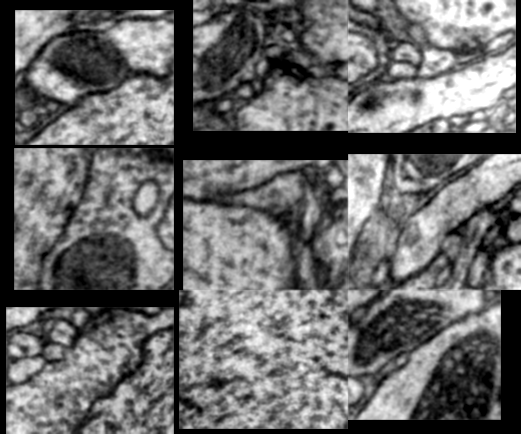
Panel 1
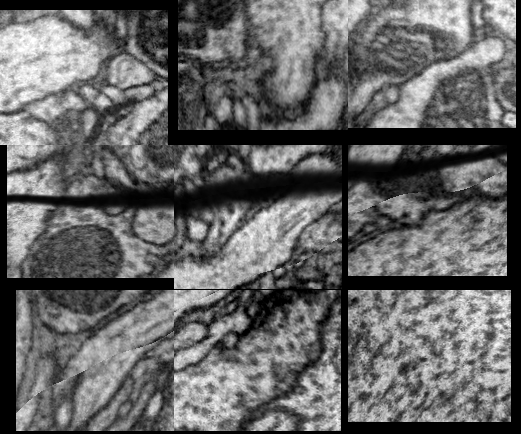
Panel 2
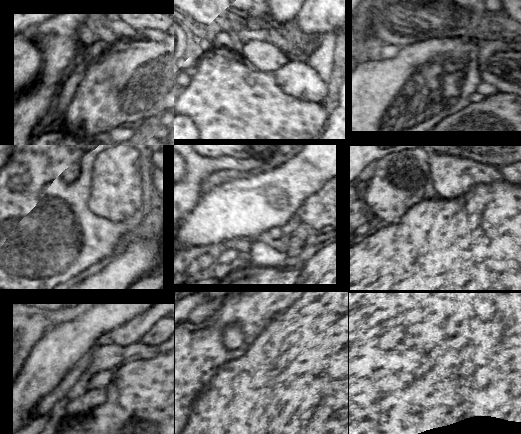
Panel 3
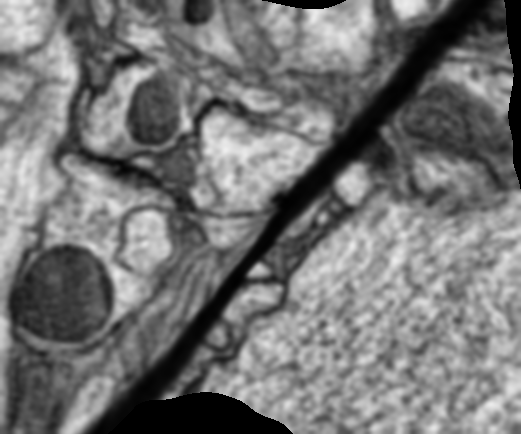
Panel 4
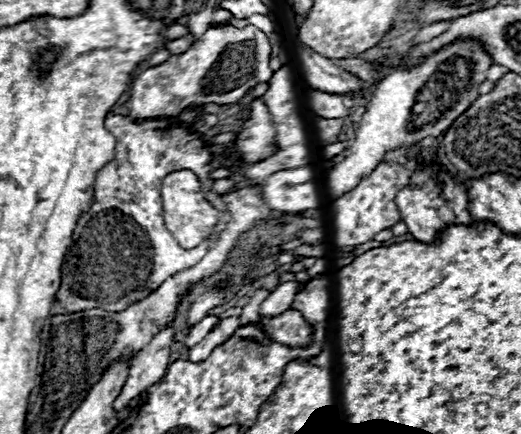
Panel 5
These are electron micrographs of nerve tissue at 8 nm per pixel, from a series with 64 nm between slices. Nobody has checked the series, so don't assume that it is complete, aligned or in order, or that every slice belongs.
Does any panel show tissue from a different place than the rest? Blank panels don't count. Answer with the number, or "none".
none

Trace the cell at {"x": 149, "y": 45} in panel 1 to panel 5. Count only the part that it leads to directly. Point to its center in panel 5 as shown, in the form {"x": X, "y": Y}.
{"x": 519, "y": 208}

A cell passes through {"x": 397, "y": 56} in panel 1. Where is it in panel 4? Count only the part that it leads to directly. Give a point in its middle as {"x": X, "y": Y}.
{"x": 229, "y": 233}

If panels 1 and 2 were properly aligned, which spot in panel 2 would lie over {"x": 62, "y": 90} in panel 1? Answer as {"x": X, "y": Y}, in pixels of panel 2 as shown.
{"x": 397, "y": 205}

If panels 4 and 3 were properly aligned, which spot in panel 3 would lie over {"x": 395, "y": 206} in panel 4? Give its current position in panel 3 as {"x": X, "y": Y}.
{"x": 428, "y": 219}

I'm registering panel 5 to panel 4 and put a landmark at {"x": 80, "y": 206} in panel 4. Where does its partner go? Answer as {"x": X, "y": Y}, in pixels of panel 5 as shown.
{"x": 122, "y": 167}

